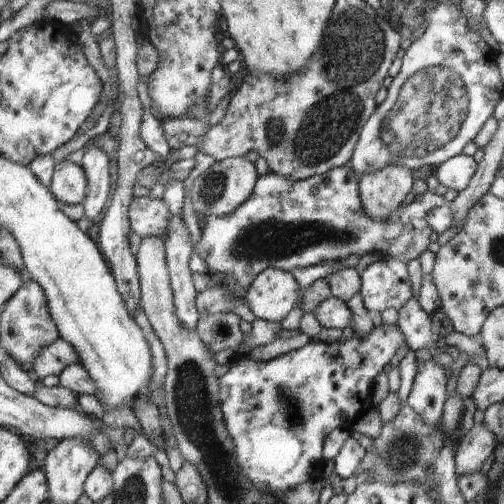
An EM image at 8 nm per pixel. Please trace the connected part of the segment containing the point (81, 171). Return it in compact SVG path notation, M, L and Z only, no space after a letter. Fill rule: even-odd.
M60 162L53 179L51 190L64 205L83 204L88 197L88 176L82 163Z

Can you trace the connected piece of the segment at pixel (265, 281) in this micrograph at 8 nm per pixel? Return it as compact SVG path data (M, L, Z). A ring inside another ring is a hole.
M269 267L252 280L243 298L254 317L281 323L294 306L301 308L303 292L290 271Z

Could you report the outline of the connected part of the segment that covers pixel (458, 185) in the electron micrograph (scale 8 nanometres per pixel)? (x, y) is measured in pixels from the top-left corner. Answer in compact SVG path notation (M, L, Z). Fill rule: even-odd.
M460 153L460 156L453 156L440 164L436 169L435 175L439 184L460 192L468 186L470 179L476 172L476 168L477 163L473 157Z

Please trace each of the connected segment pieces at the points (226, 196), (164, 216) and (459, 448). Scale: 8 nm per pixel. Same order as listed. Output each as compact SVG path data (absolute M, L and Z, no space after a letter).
M231 157L226 161L216 161L195 180L191 188L196 216L201 221L211 215L220 217L234 215L253 196L258 180L254 163L248 161L246 157Z
M136 197L131 205L131 225L141 238L165 236L174 218L171 207L163 199Z
M475 424L462 440L455 443L455 473L459 477L460 474L480 471L484 460L496 448L496 436L488 430L486 424Z

